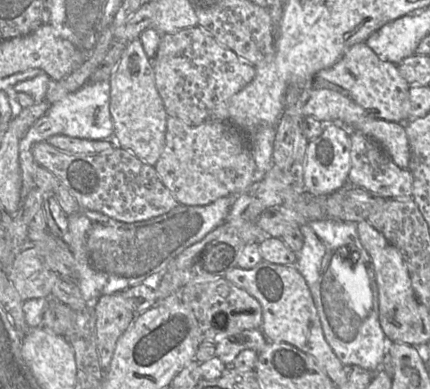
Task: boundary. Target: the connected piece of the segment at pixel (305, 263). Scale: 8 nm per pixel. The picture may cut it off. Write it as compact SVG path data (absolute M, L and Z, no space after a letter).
M315 220L302 225L299 230L303 236L303 247L296 253L295 266L309 287L327 343L343 365L378 371L388 354L389 341L380 326L378 288L369 265L369 256L358 237L356 223Z

